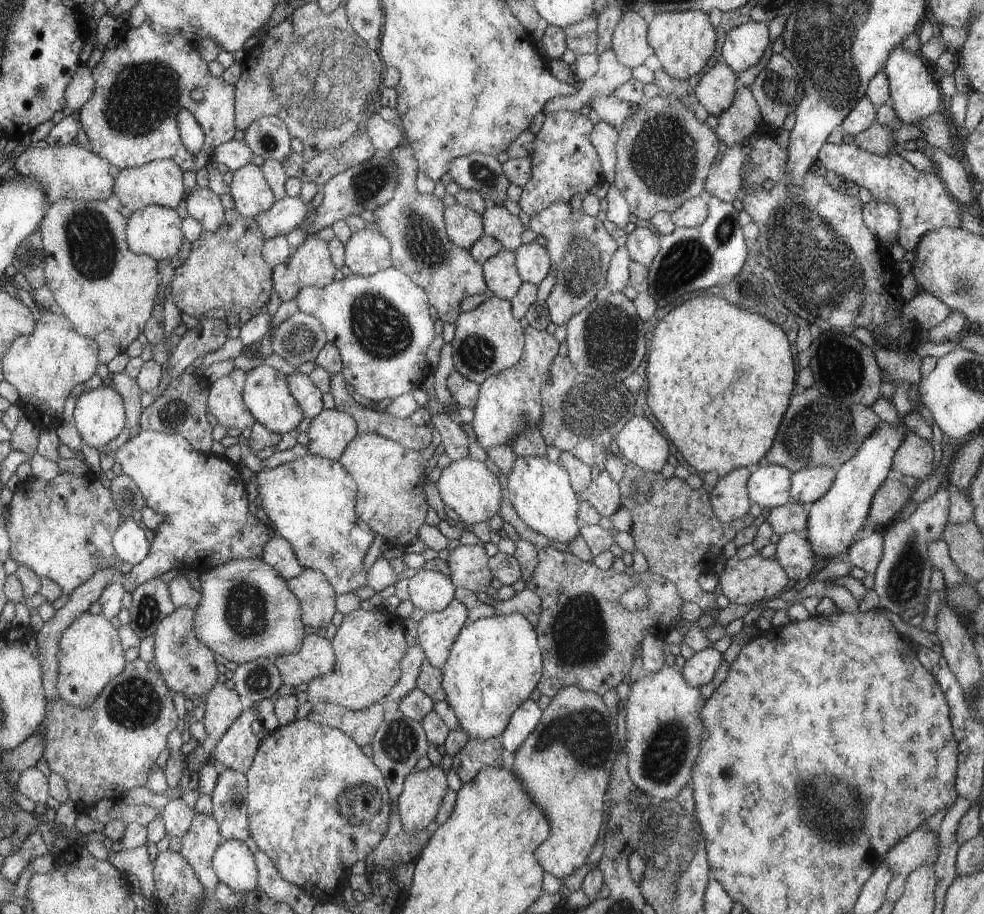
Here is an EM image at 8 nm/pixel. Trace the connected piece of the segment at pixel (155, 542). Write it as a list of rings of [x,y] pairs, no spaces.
[[[141,430],[135,437],[126,441],[112,454],[111,462],[118,462],[124,475],[128,475],[135,483],[146,506],[158,514],[166,516],[164,522],[157,526],[151,543],[150,554],[137,565],[128,568],[118,576],[125,590],[132,592],[142,583],[158,579],[170,570],[195,570],[199,574],[214,567],[230,563],[234,559],[261,559],[265,545],[276,532],[250,514],[246,488],[242,476],[234,463],[225,456],[201,453],[191,441],[181,434],[164,434]]]

